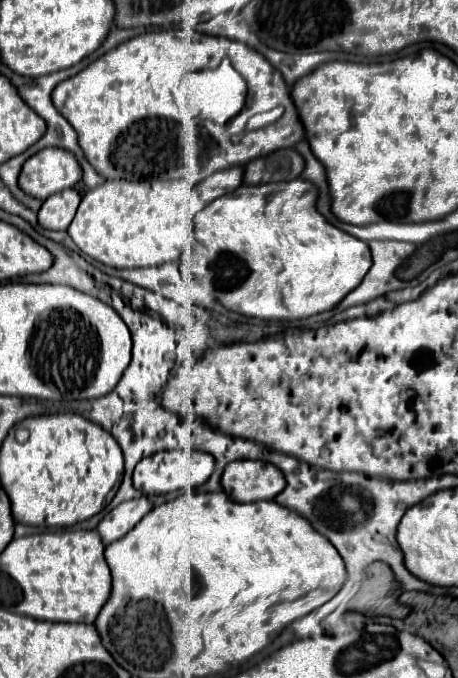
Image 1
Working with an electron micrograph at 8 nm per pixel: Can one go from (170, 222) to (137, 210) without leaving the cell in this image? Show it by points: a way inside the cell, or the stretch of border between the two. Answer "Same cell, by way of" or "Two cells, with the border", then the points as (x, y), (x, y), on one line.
Same cell, by way of (157, 222)

